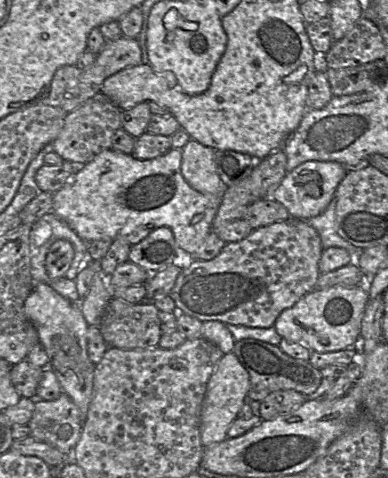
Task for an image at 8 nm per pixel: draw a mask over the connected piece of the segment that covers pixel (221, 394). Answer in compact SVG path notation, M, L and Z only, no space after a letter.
M231 352L219 360L208 380L200 414L200 439L203 447L227 438L227 431L237 418L237 413L247 399L249 376L246 369Z

